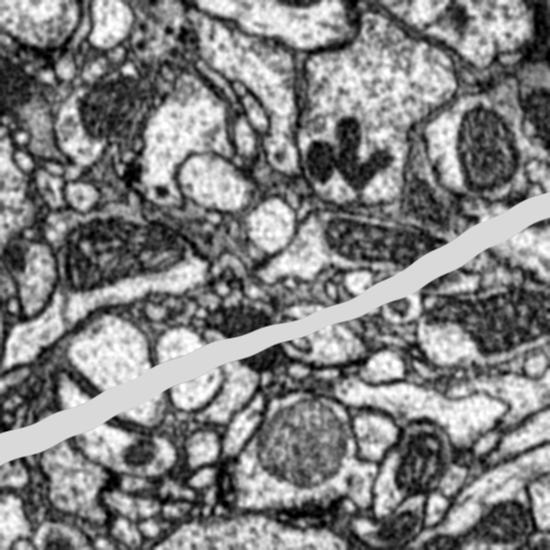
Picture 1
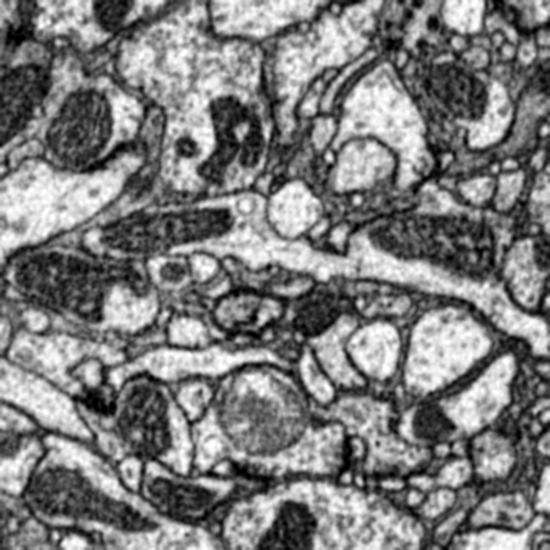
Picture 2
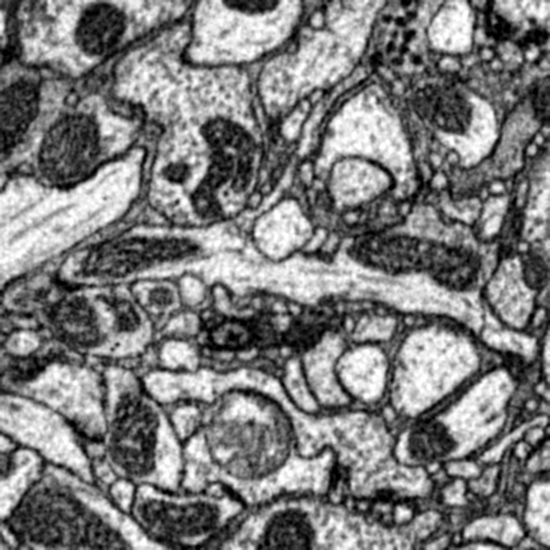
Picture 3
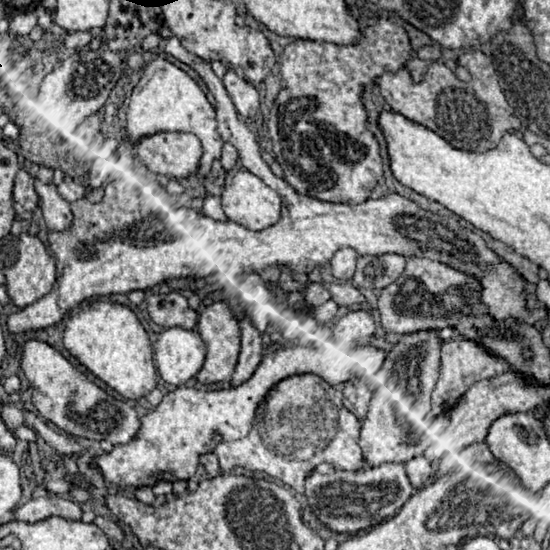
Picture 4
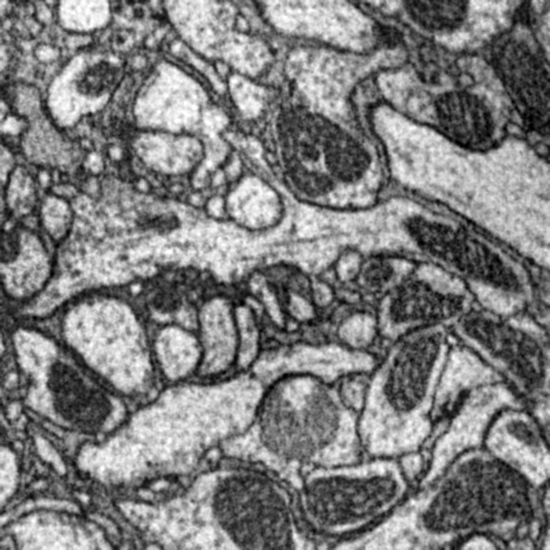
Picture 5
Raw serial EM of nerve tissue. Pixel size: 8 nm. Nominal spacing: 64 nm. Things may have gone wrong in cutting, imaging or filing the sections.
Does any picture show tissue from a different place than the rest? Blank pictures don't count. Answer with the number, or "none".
none

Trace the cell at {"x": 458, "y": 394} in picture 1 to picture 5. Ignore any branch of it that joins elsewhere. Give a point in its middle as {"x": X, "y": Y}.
{"x": 464, "y": 370}

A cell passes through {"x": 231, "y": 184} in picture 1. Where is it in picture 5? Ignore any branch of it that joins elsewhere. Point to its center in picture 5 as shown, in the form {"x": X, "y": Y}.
{"x": 167, "y": 154}

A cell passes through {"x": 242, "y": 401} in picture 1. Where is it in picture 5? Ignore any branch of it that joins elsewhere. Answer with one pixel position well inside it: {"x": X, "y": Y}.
{"x": 218, "y": 330}

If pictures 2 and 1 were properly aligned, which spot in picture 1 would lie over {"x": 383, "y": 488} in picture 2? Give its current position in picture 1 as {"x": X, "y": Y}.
{"x": 182, "y": 517}

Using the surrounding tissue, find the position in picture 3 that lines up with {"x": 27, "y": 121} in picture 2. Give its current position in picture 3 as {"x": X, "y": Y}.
{"x": 15, "y": 145}

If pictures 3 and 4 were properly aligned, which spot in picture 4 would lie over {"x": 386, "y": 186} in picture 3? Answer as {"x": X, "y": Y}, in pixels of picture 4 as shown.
{"x": 147, "y": 161}

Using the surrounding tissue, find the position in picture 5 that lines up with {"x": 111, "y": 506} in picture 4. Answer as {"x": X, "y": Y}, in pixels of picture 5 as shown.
{"x": 107, "y": 503}

